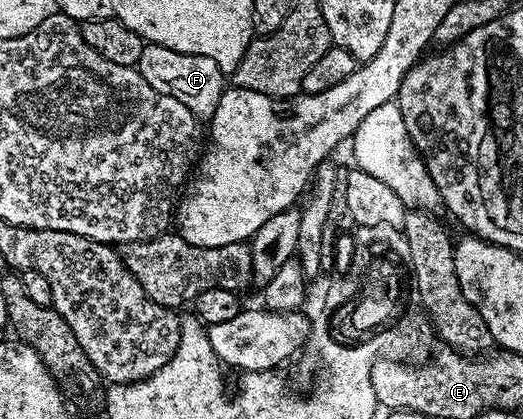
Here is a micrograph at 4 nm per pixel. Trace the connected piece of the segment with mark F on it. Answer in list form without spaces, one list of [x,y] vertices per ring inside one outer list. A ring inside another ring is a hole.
[[[154,43],[145,44],[143,57],[139,57],[136,69],[152,89],[168,97],[175,97],[176,101],[181,101],[201,121],[212,120],[219,105],[219,97],[223,97],[227,86],[226,72],[221,71],[209,55],[175,53],[175,49]]]

